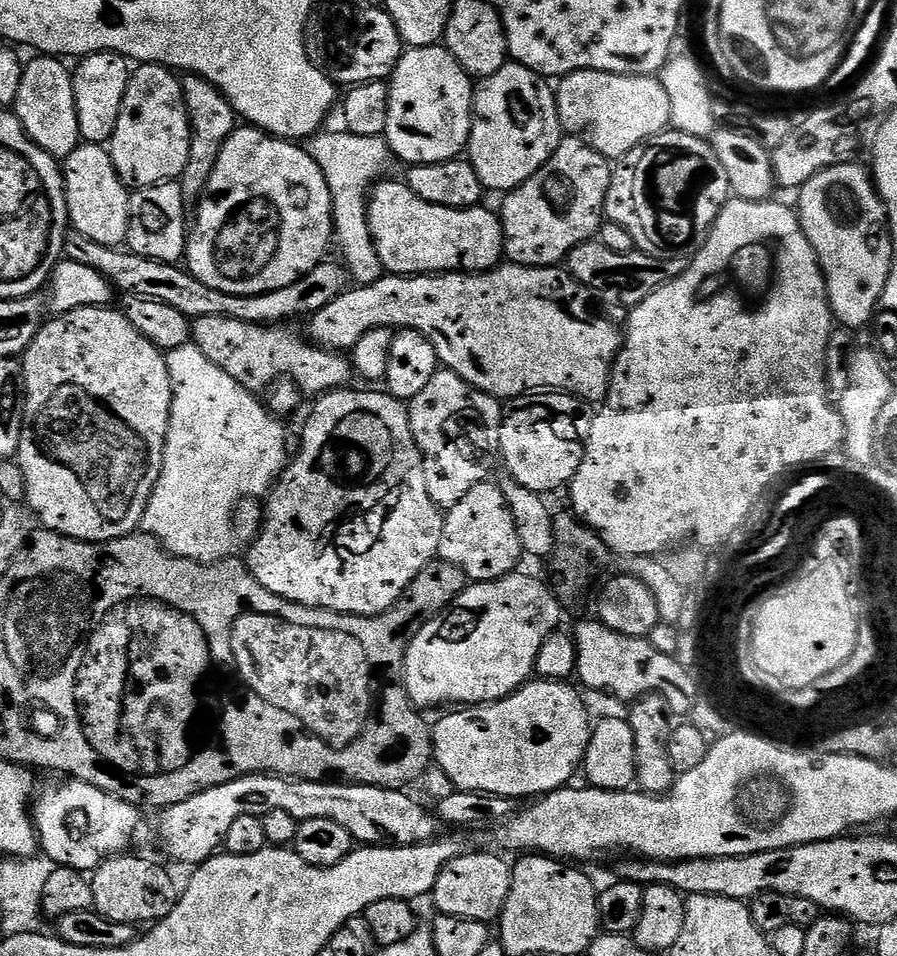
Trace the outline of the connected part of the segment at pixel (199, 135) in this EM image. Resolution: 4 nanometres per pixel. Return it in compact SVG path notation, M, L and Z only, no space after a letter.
M188 74L181 79L180 85L184 95L184 105L188 111L188 125L192 133L190 134L190 158L178 183L185 201L192 202L203 193L206 182L214 170L214 162L218 162L218 154L222 154L222 146L226 146L230 134L238 127L238 117L230 102L213 84L206 82L206 78Z

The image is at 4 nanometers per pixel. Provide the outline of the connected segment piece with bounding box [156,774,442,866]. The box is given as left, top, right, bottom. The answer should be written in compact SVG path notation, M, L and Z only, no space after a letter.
M267 774L243 776L163 809L157 815L160 817L156 820L156 840L170 859L199 866L217 855L234 818L262 818L270 814L270 810L286 810L286 814L298 822L310 818L330 818L330 822L338 822L338 826L345 828L353 841L364 846L426 844L429 840L437 839L441 821L429 809L428 813L418 801L411 800L408 794L404 790L375 788L365 784L291 780Z

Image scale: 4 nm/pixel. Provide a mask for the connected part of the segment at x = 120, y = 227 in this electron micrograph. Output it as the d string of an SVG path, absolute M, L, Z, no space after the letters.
M81 142L63 161L64 193L71 227L90 242L120 248L128 238L129 185L121 180L112 161L112 153L103 144Z

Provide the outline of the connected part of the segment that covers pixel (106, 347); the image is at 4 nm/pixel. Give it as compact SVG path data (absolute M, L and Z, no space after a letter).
M112 306L98 308L75 308L69 312L53 315L40 327L30 346L22 353L22 419L20 422L20 441L14 460L21 468L25 478L25 496L27 507L32 507L31 515L41 520L49 532L57 532L75 540L103 542L117 540L133 535L141 527L144 510L152 496L154 486L160 477L160 467L166 446L166 434L170 410L172 409L172 379L165 353L155 348L124 317L123 311Z

